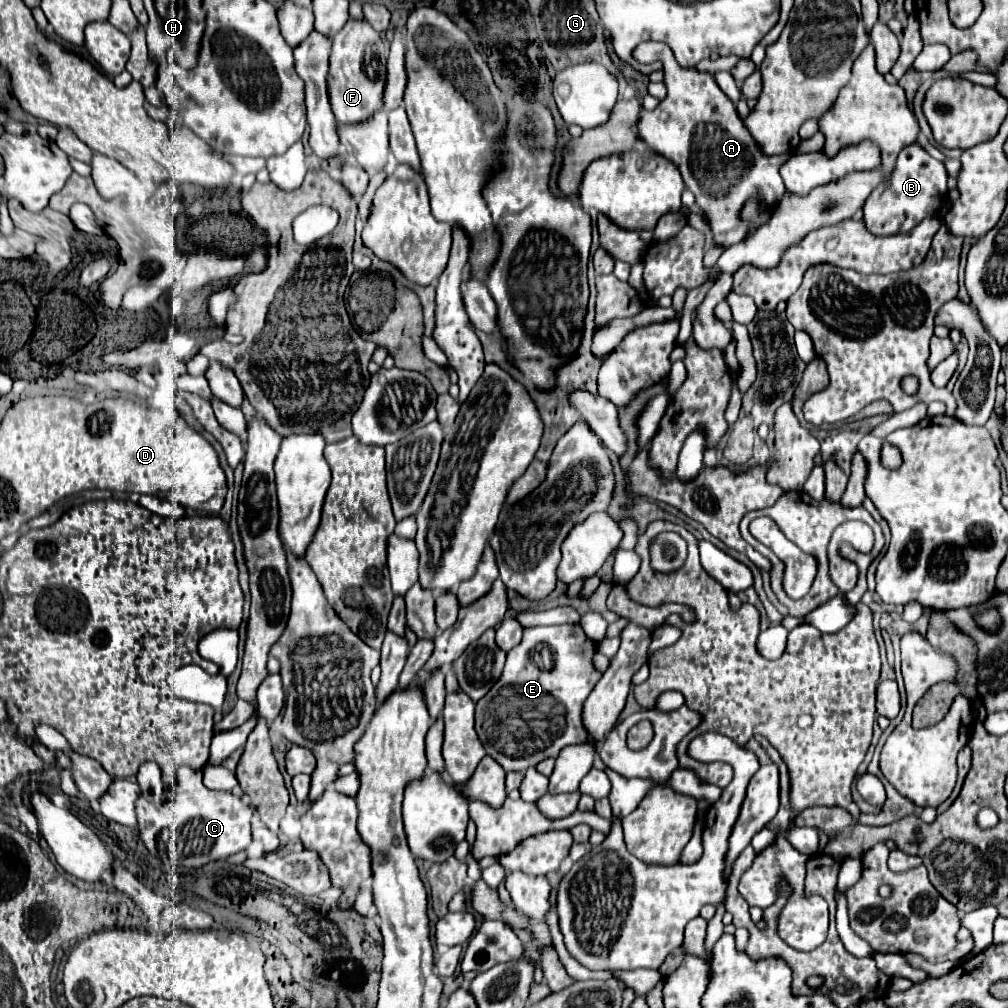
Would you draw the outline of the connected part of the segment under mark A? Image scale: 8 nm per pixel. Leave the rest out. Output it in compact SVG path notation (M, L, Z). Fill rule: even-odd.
M643 41L633 51L633 57L642 64L663 63L663 83L667 87L667 97L653 111L659 119L649 121L649 115L643 113L637 121L637 131L649 149L677 165L687 189L695 195L701 215L709 223L713 243L729 247L751 231L751 221L741 217L745 201L755 197L759 211L767 211L783 197L785 185L779 175L779 165L789 155L765 157L749 129L745 129L733 101L719 89L713 75L683 69L671 55L671 49L657 41Z

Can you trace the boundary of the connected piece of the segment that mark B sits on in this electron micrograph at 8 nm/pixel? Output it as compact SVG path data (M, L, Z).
M919 141L905 147L893 169L893 175L883 181L867 199L865 223L867 229L875 235L891 235L891 233L907 233L925 217L933 217L939 213L943 201L947 197L947 171L945 165L935 161Z

